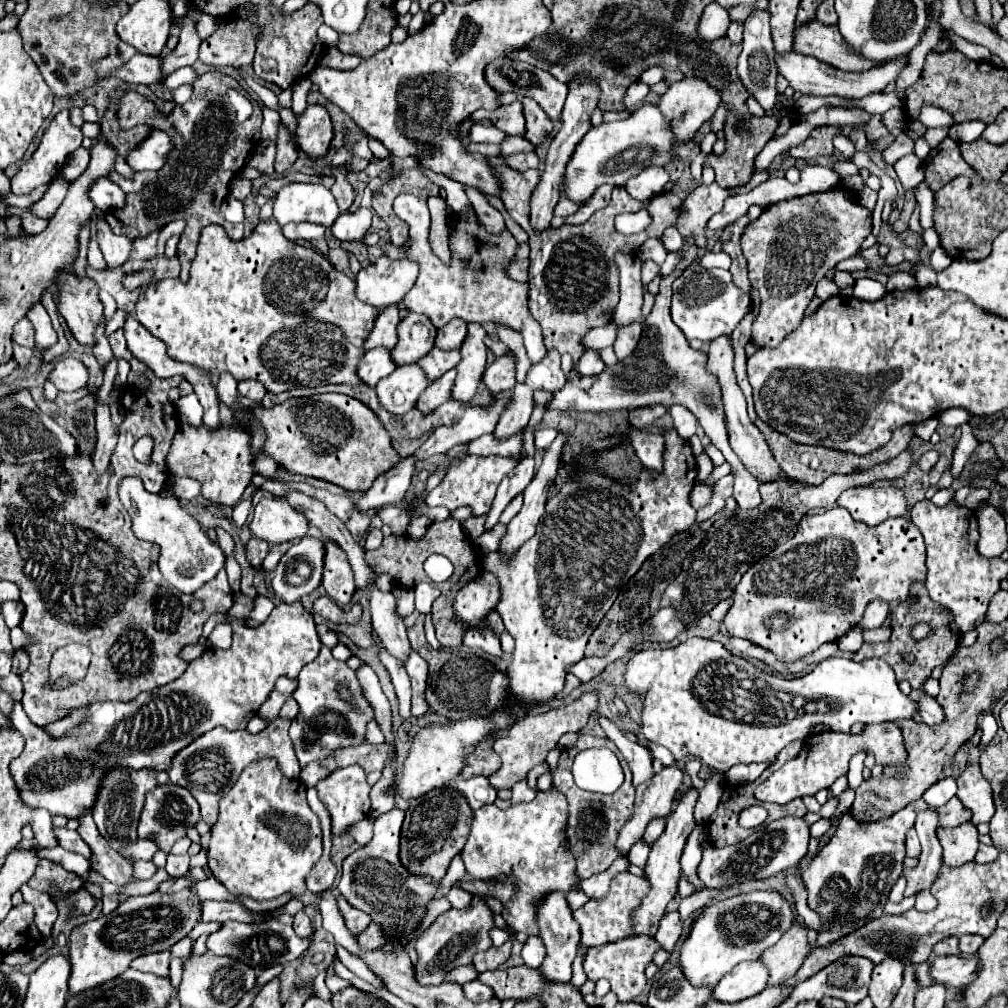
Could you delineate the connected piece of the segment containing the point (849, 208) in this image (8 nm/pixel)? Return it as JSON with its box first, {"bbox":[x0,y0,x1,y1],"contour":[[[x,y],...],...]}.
{"bbox":[741,186,869,348],"contour":[[[837,186],[827,192],[815,192],[783,200],[781,204],[771,204],[755,222],[749,222],[741,236],[741,248],[747,258],[751,286],[753,290],[759,288],[759,316],[753,322],[751,334],[753,344],[759,344],[759,348],[775,348],[793,328],[797,328],[805,318],[809,302],[815,298],[817,282],[841,260],[857,256],[869,232],[869,212],[861,208],[855,202],[855,194],[847,192],[843,186]]]}

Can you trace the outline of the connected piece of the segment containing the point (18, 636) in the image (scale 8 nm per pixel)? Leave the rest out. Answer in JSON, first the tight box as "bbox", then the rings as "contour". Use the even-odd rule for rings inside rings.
{"bbox":[11,626,36,648],"contour":[[[17,626],[17,628],[11,630],[11,642],[13,642],[13,648],[21,648],[21,646],[36,642],[36,639],[23,632],[23,630]]]}

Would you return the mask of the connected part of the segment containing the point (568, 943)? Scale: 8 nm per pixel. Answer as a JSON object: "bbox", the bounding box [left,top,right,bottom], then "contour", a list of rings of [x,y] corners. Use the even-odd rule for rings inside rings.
{"bbox":[537,892,581,984],"contour":[[[551,892],[549,896],[545,896],[545,900],[541,900],[541,904],[537,904],[537,926],[539,926],[539,936],[543,938],[547,948],[547,956],[539,972],[549,982],[561,982],[561,984],[571,982],[571,964],[577,956],[577,944],[581,938],[579,938],[579,924],[573,920],[563,892]]]}

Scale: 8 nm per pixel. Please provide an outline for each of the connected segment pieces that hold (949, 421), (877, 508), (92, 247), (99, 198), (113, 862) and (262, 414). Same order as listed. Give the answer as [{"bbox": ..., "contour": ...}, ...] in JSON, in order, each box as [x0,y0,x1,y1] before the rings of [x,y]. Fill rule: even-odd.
[{"bbox":[939,408,973,426],"contour":[[[951,408],[951,410],[945,410],[945,412],[939,414],[939,420],[945,426],[961,426],[961,424],[967,424],[971,418],[973,416],[969,412],[965,412],[965,410],[961,410],[961,408],[957,408],[957,410]]]},{"bbox":[837,486,909,526],"contour":[[[861,486],[845,490],[837,505],[869,526],[877,526],[889,518],[907,518],[909,506],[905,492],[897,486]]]},{"bbox":[87,240,107,270],"contour":[[[93,240],[89,242],[89,254],[87,254],[87,258],[89,258],[89,266],[91,268],[95,268],[95,270],[107,270],[107,262],[105,262],[101,250],[99,250],[99,244],[93,242]]]},{"bbox":[89,178,125,212],"contour":[[[99,178],[91,190],[89,190],[89,196],[93,200],[93,204],[107,212],[107,210],[113,210],[113,208],[123,208],[125,206],[125,192],[109,178]]]},{"bbox":[77,812,135,888],"contour":[[[85,812],[85,816],[79,816],[77,832],[81,834],[81,838],[89,844],[89,848],[93,852],[93,870],[101,872],[109,882],[117,884],[119,888],[125,888],[127,884],[135,882],[133,862],[123,858],[115,850],[111,850],[111,846],[105,842],[105,838],[97,832],[91,812]]]},{"bbox":[253,394,401,492],"contour":[[[347,394],[291,398],[273,408],[253,408],[253,412],[267,430],[265,452],[293,474],[315,476],[345,490],[367,492],[377,476],[401,460],[379,416]]]}]

